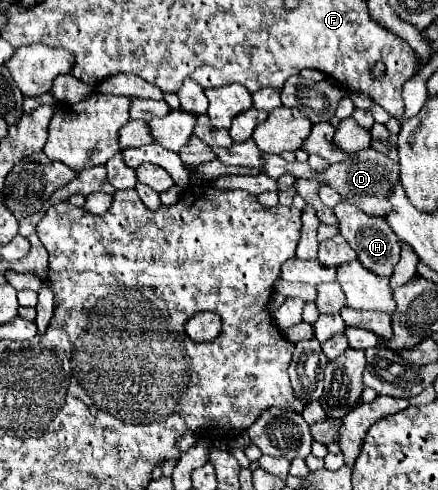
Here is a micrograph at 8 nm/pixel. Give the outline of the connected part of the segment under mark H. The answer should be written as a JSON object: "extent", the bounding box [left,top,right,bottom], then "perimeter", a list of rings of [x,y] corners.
{"extent":[333,201,401,277],"perimeter":[[[341,201],[333,211],[335,211],[337,221],[339,221],[339,233],[355,249],[361,265],[367,267],[369,271],[375,271],[375,275],[389,277],[399,261],[401,245],[399,245],[399,237],[391,231],[391,227],[387,227],[387,221],[371,217],[347,201]]]}

